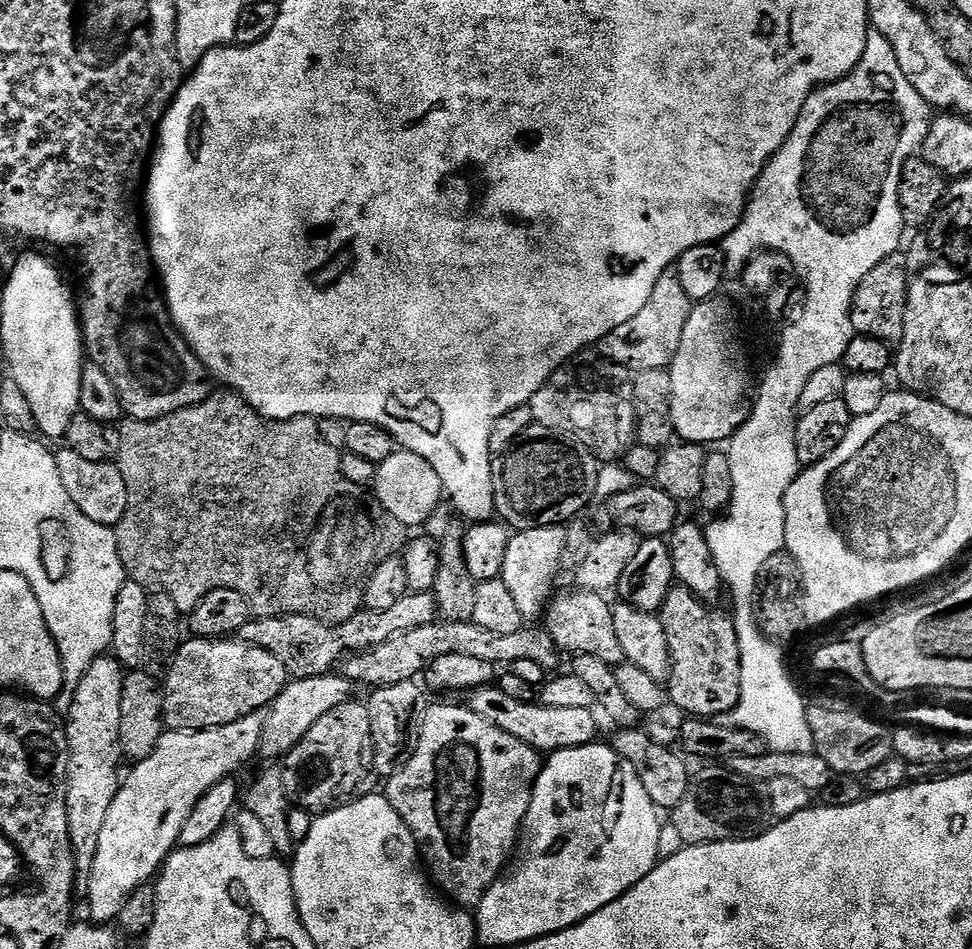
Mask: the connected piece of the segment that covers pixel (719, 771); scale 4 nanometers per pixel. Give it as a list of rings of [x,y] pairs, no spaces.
[[[704,766],[688,781],[686,798],[671,809],[670,823],[678,826],[685,845],[713,844],[723,840],[750,840],[767,832],[774,817],[770,810],[767,787],[754,778],[742,778],[731,767]]]

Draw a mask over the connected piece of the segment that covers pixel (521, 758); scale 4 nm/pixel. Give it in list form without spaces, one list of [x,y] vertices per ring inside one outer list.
[[[432,704],[426,708],[423,709],[424,721],[418,724],[420,741],[412,757],[410,752],[396,773],[387,777],[386,795],[392,809],[412,832],[419,845],[419,855],[439,891],[459,907],[475,910],[486,890],[500,879],[517,847],[542,767],[542,756],[536,749],[526,746],[526,742],[518,742],[518,738],[506,734],[506,730],[498,730],[498,726],[486,722],[486,718],[478,718],[478,714],[466,706]]]

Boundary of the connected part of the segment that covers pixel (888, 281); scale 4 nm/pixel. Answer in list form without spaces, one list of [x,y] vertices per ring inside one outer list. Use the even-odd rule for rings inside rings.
[[[903,251],[882,258],[882,262],[878,262],[878,266],[874,266],[874,270],[870,270],[870,274],[862,278],[862,282],[858,282],[858,290],[854,290],[850,310],[853,333],[873,336],[889,346],[899,345],[906,330],[909,283],[908,258]]]

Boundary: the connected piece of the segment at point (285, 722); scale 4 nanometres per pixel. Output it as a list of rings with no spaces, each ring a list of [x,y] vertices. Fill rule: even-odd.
[[[329,674],[301,680],[289,679],[267,709],[262,726],[259,755],[265,756],[268,762],[276,762],[287,756],[288,752],[294,750],[294,746],[298,746],[300,739],[308,733],[310,726],[314,726],[314,722],[322,718],[322,714],[330,714],[330,710],[353,699],[352,689],[354,689],[353,682],[346,679],[343,674]]]

